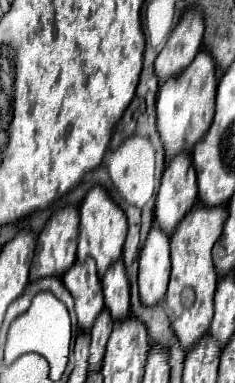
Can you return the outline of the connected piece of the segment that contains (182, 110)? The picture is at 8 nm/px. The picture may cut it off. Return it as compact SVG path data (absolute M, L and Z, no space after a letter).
M200 50L188 68L184 68L174 78L168 78L160 86L156 112L158 112L158 132L166 148L166 158L176 156L178 152L190 152L194 144L204 136L208 124L212 124L214 96L216 96L214 60L206 50Z

